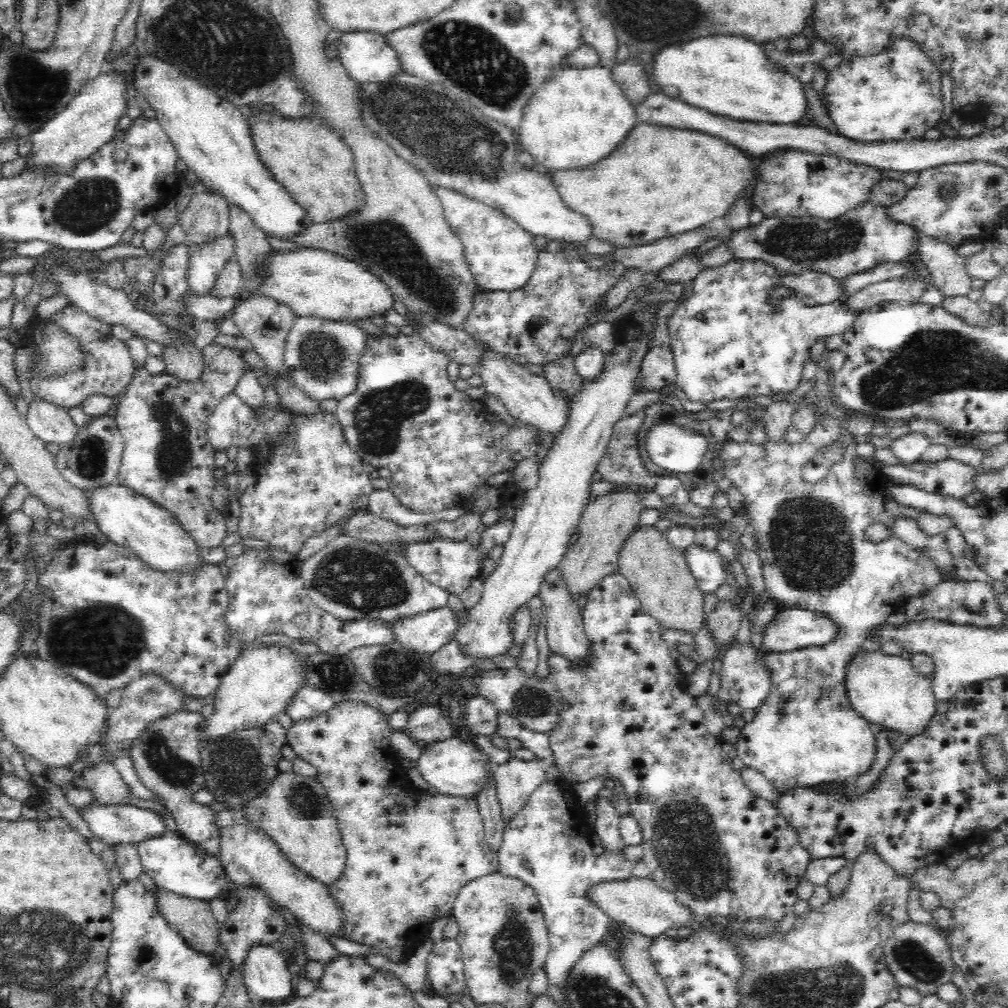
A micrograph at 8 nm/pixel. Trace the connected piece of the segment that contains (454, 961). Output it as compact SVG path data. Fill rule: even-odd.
M443 938L433 942L426 968L430 986L435 994L447 998L466 992L463 960L456 939Z

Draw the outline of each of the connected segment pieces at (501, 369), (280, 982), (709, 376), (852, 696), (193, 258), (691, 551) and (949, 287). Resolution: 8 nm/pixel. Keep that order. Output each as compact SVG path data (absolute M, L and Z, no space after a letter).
M495 352L484 354L484 362L478 368L477 374L482 379L486 391L496 396L508 408L510 416L517 418L520 424L537 426L541 433L546 432L552 438L562 434L564 426L570 420L570 402L550 387L546 377L534 375L527 367Z
M252 943L241 962L247 998L258 996L264 1004L270 1004L276 1000L287 1001L295 995L288 962L274 945Z
M734 260L725 262L722 266L715 266L711 269L700 270L697 277L693 280L694 293L690 298L679 303L678 308L674 310L666 322L669 328L670 347L672 347L672 353L674 353L674 363L676 363L676 380L674 382L677 389L684 392L686 400L690 402L702 402L707 404L708 402L714 402L714 400L737 400L743 401L745 399L754 399L758 396L776 397L777 395L790 395L800 384L802 380L802 372L804 372L804 364L806 364L806 358L810 353L810 348L816 344L816 340L824 338L833 334L843 334L844 330L851 325L851 322L855 319L857 314L852 314L843 306L843 300L836 300L834 302L807 306L798 295L793 295L790 300L786 300L784 297L779 299L772 299L772 292L776 288L782 286L783 274L773 266L770 266L766 261L762 260Z
M860 652L849 665L846 692L850 706L875 729L922 737L931 728L936 716L936 697L930 679L917 674L911 662L899 656L875 652Z
M226 234L221 240L189 247L187 283L193 296L208 296L214 290L214 282L236 247L231 235Z
M696 543L684 552L688 568L697 580L697 586L705 594L715 594L725 584L727 573L722 557L716 550L706 550Z
M918 233L919 258L924 262L928 281L944 296L967 296L972 278L966 273L964 260L948 244Z

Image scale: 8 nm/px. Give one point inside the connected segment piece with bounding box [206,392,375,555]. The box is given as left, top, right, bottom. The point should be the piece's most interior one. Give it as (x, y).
(308, 477)

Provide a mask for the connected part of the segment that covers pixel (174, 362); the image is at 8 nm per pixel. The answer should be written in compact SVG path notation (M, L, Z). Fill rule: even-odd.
M191 344L178 348L164 348L166 373L182 382L196 382L202 378L205 362L203 351Z

